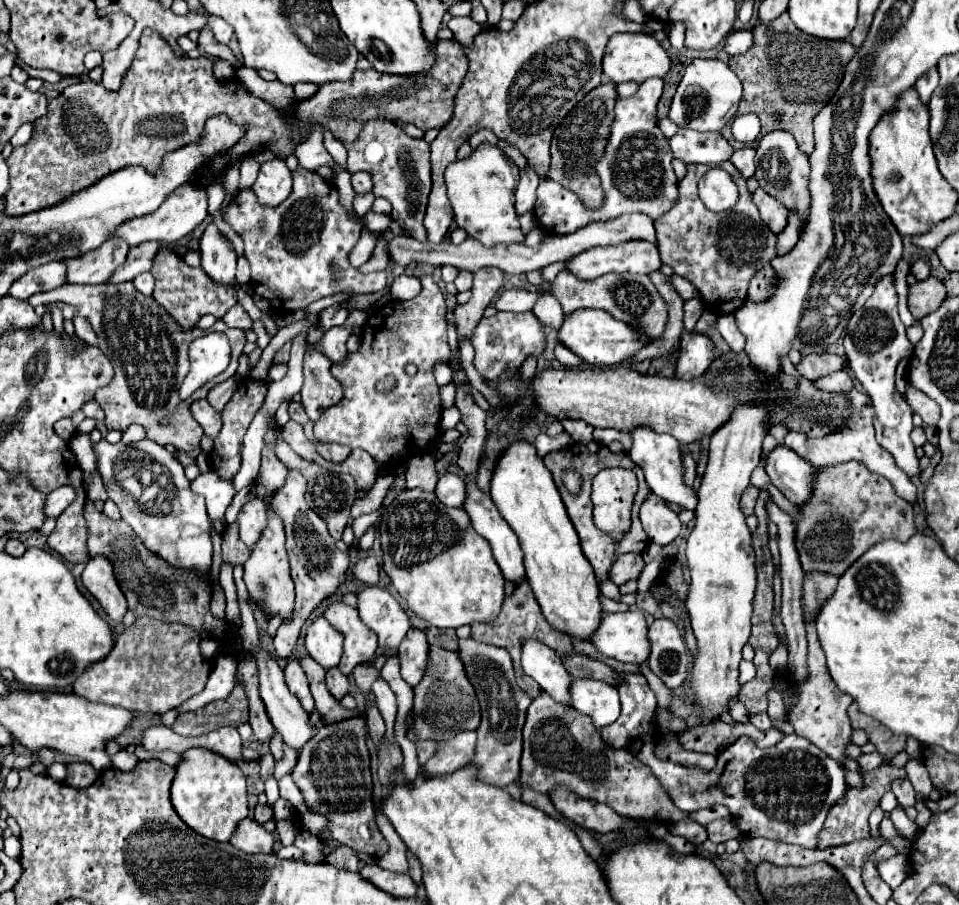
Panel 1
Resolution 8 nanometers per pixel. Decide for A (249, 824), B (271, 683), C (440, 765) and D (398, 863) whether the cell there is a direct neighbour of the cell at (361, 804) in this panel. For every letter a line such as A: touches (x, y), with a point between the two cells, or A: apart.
A: apart
B: touches (309, 739)
C: apart
D: touches (380, 830)

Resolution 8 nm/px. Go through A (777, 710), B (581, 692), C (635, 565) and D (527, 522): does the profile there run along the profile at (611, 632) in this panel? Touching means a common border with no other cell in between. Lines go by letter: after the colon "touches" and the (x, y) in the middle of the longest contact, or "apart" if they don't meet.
A: apart
B: apart
C: apart
D: touches (597, 627)

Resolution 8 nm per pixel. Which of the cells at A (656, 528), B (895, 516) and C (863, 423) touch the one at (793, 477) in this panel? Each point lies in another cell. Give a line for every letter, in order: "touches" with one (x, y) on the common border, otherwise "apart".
A: apart
B: touches (813, 488)
C: touches (800, 456)

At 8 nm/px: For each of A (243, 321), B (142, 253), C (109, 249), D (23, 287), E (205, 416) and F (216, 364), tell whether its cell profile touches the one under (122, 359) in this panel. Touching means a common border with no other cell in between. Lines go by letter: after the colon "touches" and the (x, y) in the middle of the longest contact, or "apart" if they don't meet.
A: touches (232, 327)
B: touches (120, 282)
C: touches (86, 284)
D: touches (46, 291)
E: touches (194, 416)
F: touches (212, 378)

